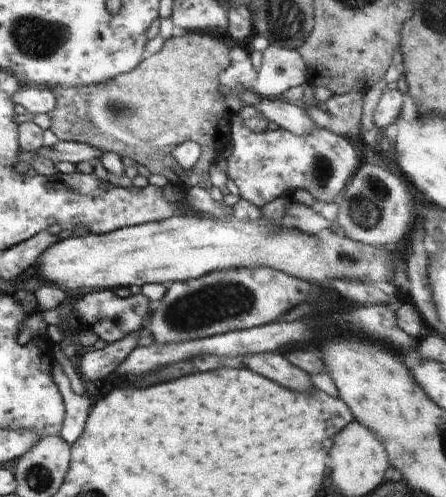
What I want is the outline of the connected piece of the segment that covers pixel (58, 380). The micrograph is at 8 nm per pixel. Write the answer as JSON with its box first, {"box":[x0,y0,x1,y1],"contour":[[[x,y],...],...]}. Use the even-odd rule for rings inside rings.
{"box":[50,358,92,443],"contour":[[[55,358],[51,363],[50,371],[65,406],[65,419],[63,419],[59,435],[66,442],[75,443],[75,440],[79,439],[83,433],[91,409],[92,395],[88,391],[82,396],[75,394],[62,365]]]}

